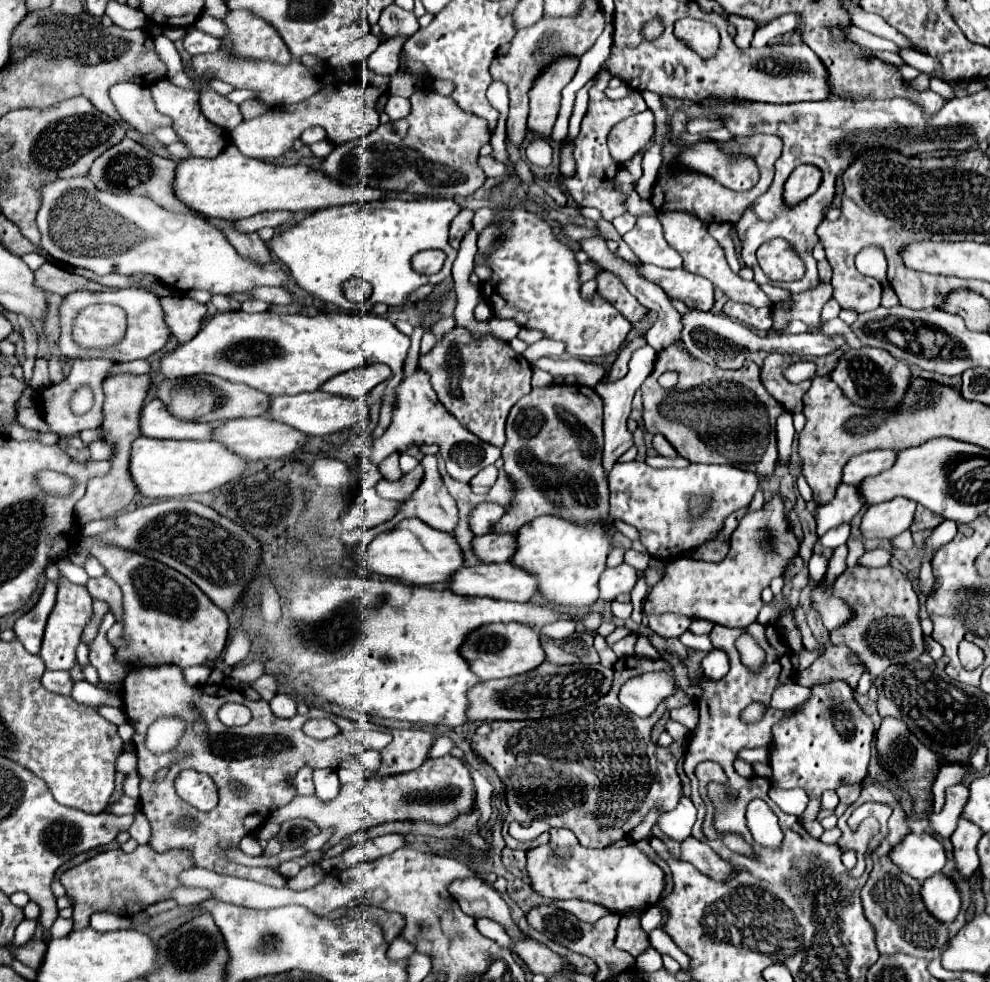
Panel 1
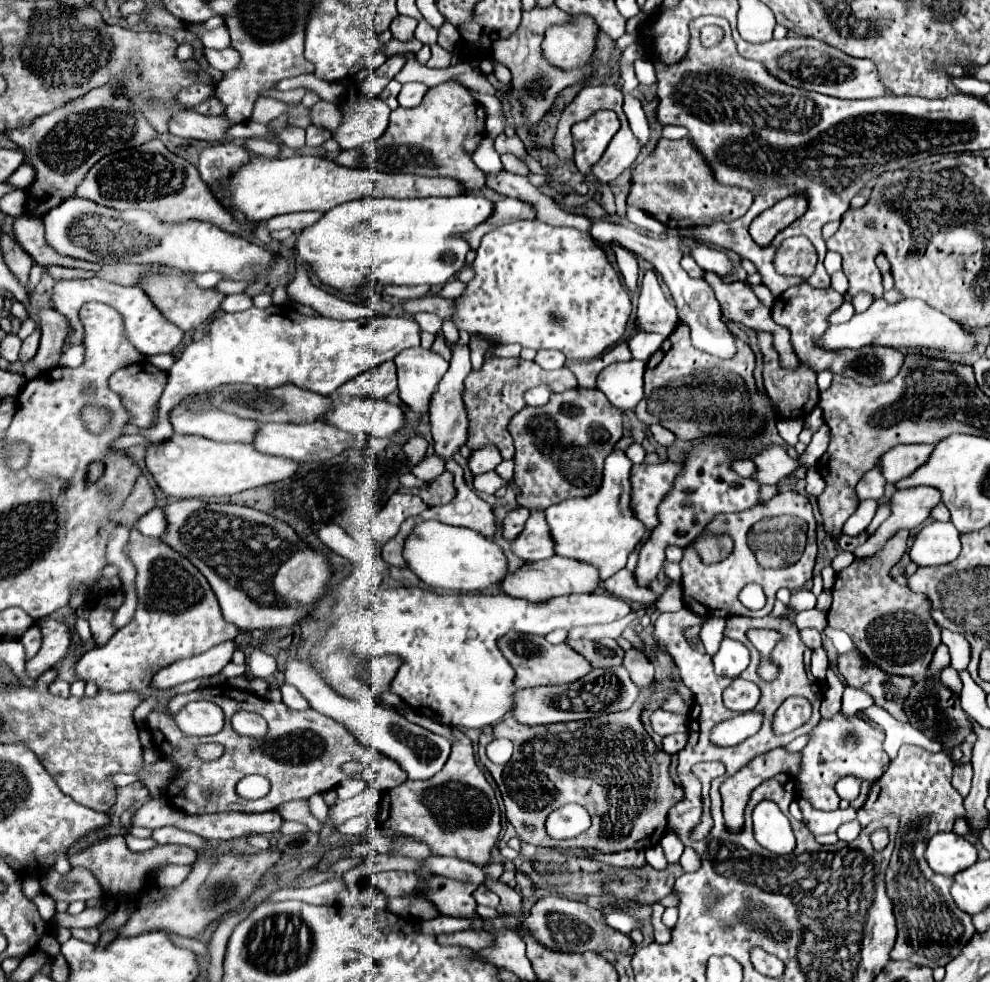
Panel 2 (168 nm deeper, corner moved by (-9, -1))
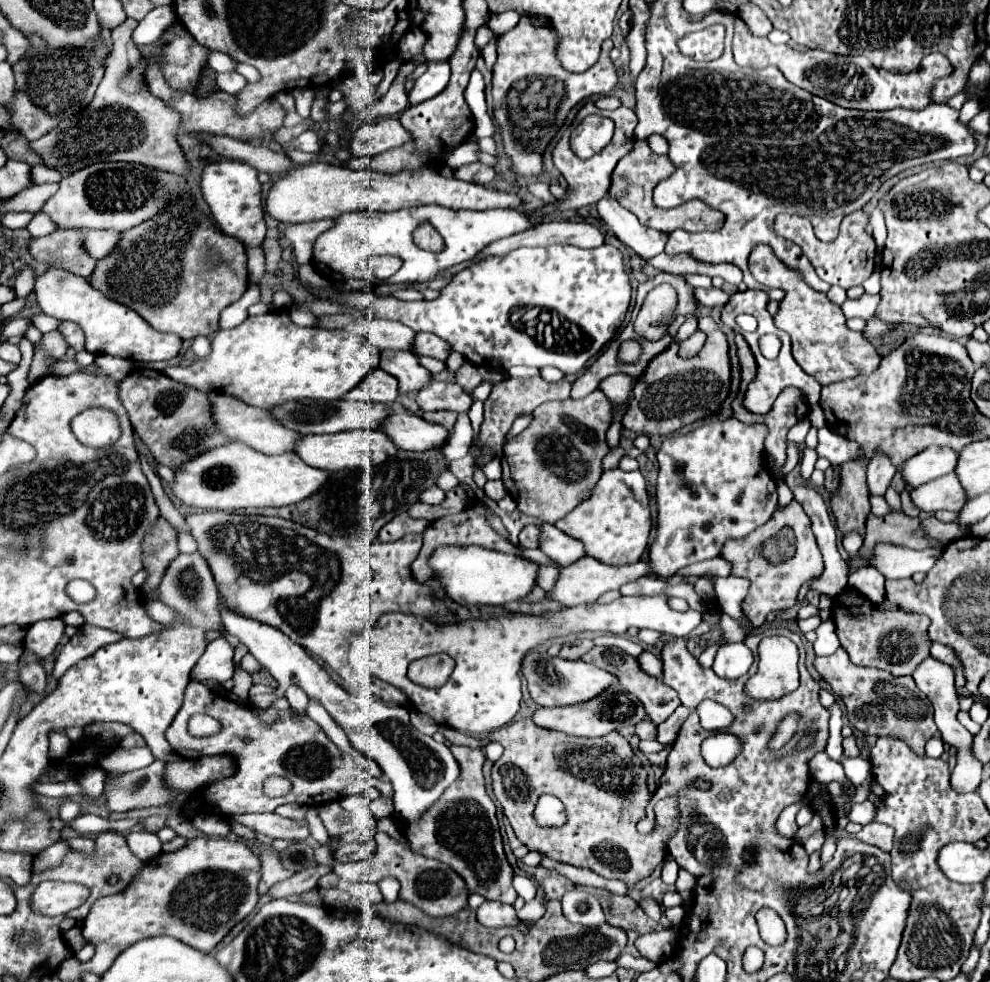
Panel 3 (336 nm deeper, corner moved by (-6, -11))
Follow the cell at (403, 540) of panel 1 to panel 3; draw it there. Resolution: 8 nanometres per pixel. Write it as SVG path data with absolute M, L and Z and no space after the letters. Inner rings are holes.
M477 545L437 547L429 557L429 567L433 569L435 579L439 579L445 593L461 605L503 605L517 601L531 591L537 577L537 567L533 563Z

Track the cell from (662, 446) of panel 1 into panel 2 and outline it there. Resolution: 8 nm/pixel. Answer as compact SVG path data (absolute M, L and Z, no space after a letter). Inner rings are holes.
M654 425L654 429L652 429L652 437L654 437L660 445L664 445L664 447L672 445L674 439L676 439L668 429L664 429L664 427L660 427L660 425Z

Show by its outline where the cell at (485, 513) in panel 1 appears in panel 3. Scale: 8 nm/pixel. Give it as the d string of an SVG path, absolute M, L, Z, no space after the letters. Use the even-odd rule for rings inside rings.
M525 525L519 533L519 545L525 549L535 549L539 545L539 527L537 525Z

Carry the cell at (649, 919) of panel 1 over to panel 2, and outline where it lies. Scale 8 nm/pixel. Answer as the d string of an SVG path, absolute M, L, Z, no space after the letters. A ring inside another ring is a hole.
M608 913L608 915L604 915L604 919L606 919L606 923L610 927L614 927L614 929L618 929L622 933L626 933L626 927L640 927L636 923L636 919L632 919L630 915L624 915L624 913Z

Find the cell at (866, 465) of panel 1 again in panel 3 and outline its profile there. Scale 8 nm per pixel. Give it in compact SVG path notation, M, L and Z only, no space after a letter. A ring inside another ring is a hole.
M927 447L919 455L907 459L899 469L905 485L919 487L919 483L927 483L941 475L947 475L955 469L957 453L949 447Z

